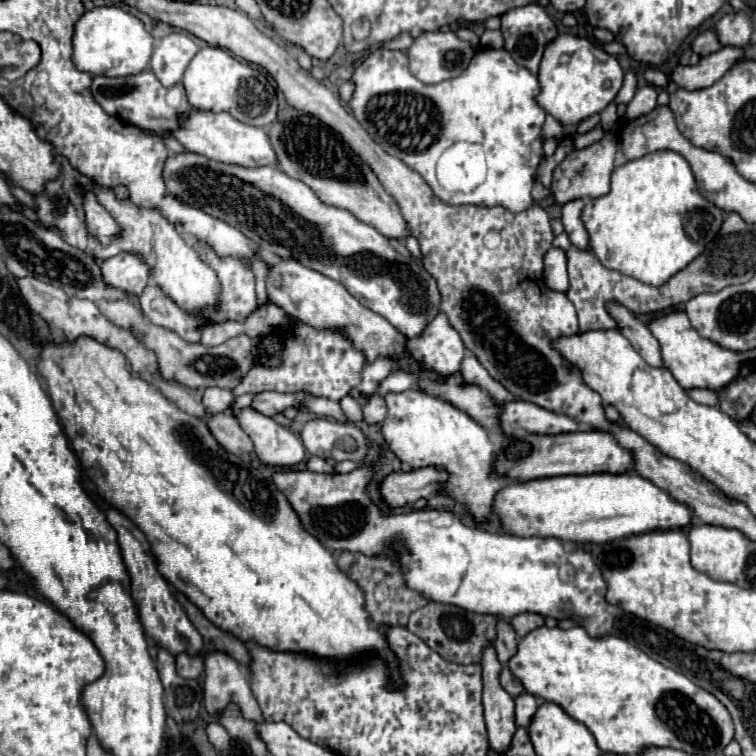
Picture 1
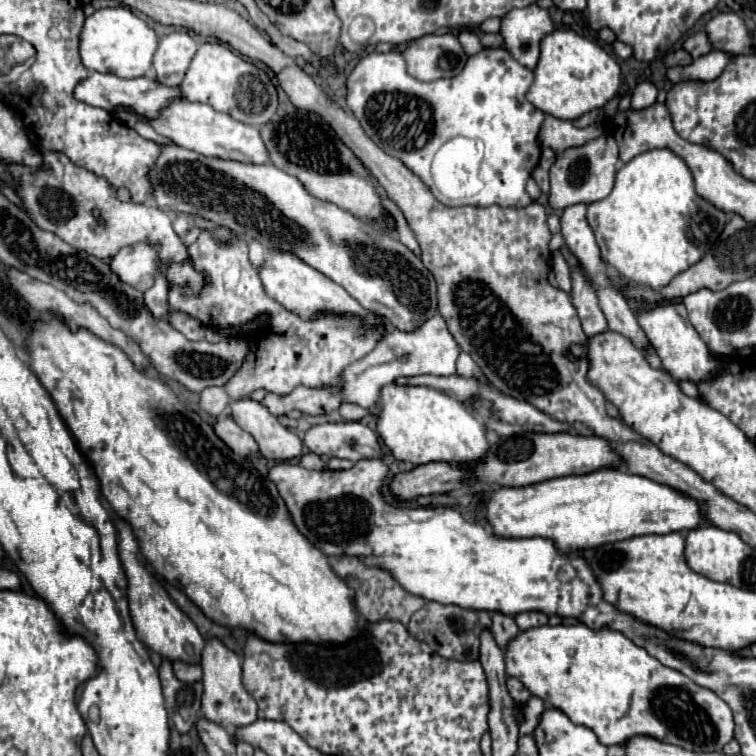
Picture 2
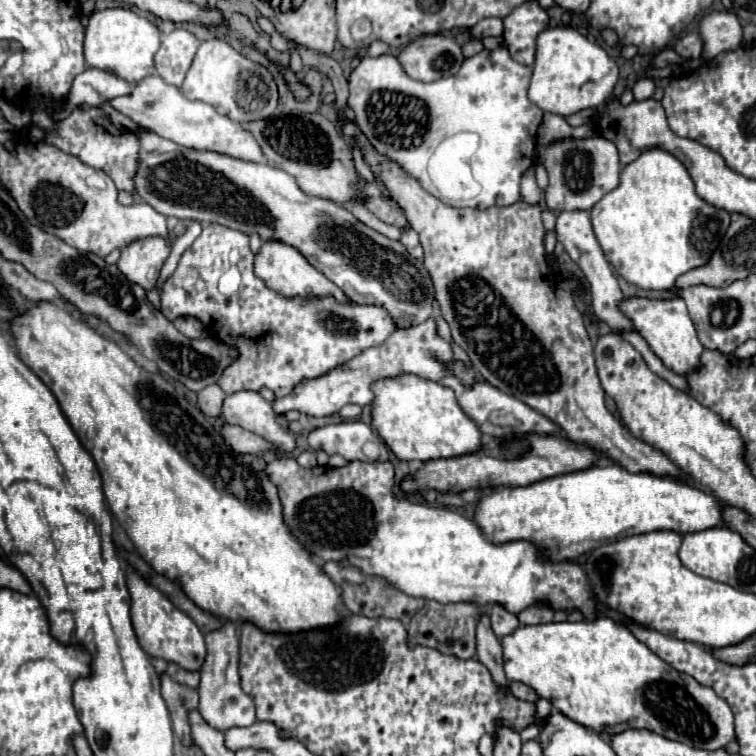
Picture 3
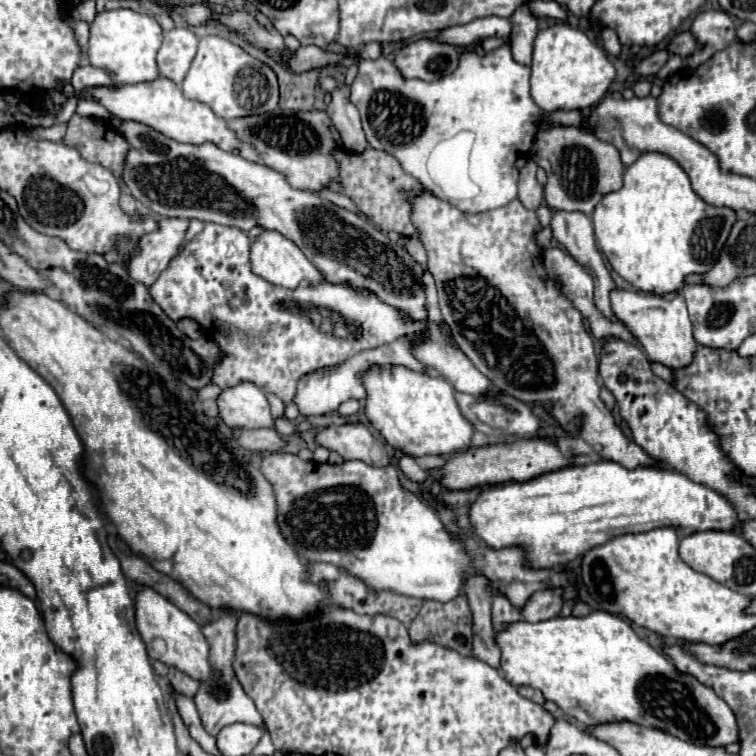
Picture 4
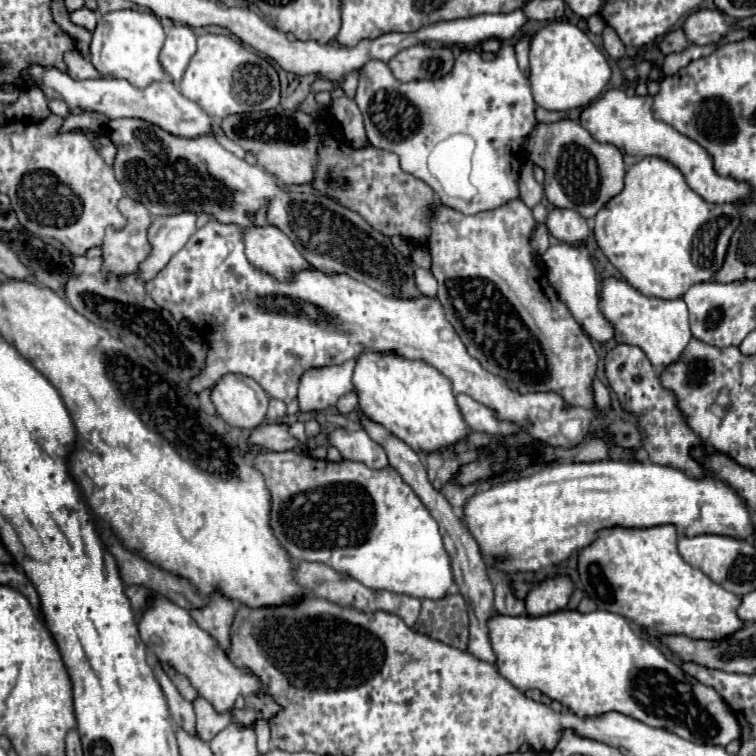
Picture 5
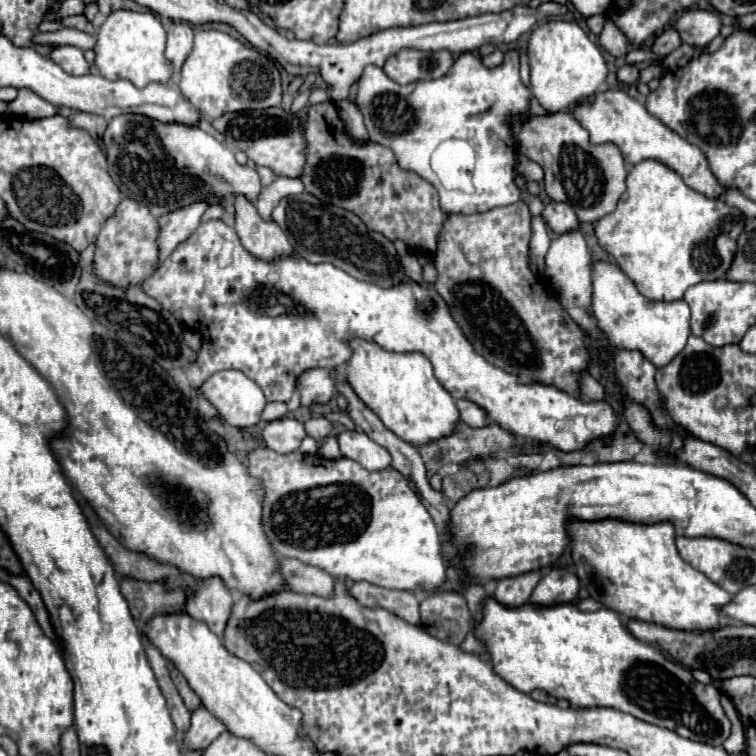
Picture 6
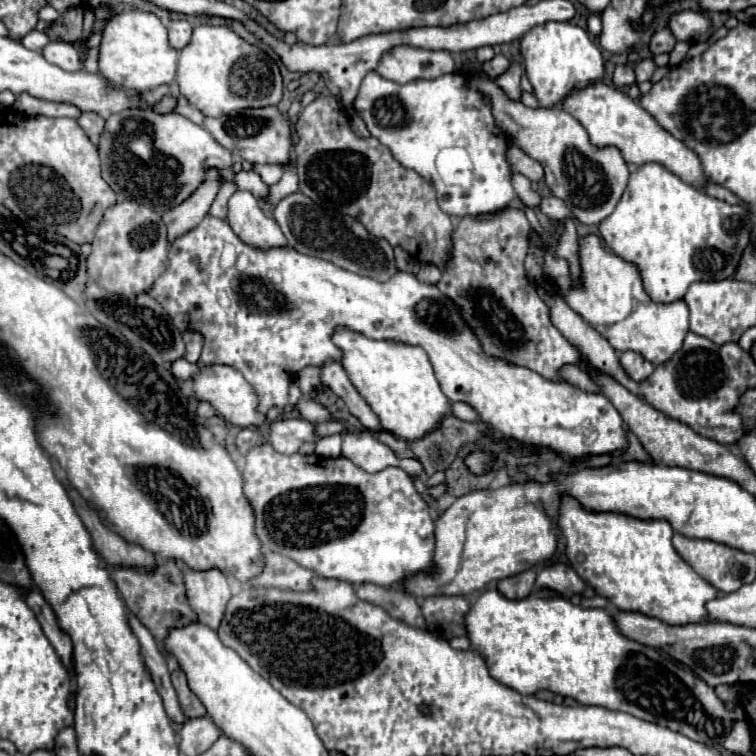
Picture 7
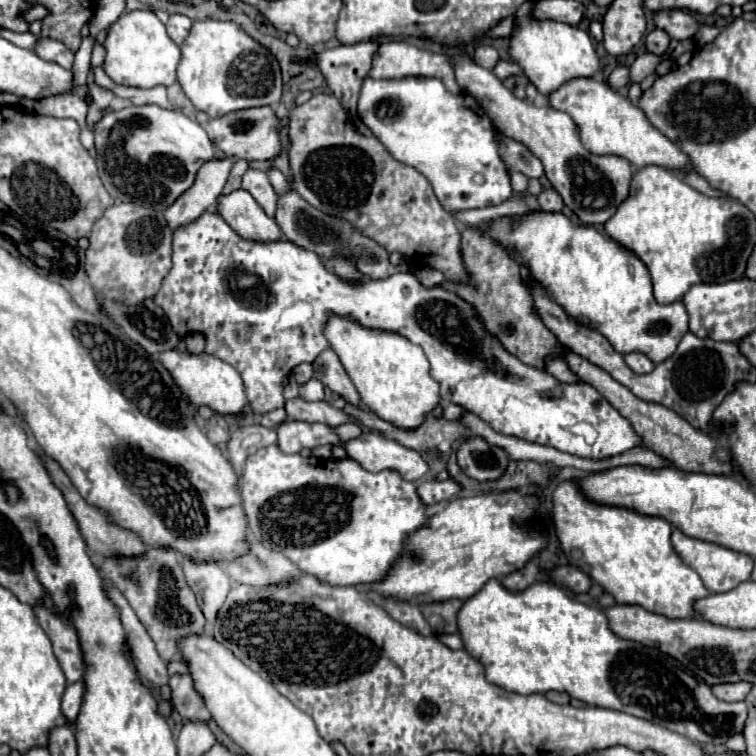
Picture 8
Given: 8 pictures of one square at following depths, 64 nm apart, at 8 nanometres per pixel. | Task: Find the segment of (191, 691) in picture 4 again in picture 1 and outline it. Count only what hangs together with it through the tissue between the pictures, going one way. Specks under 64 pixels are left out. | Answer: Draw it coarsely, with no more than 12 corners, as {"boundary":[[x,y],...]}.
{"boundary":[[176,656],[176,672],[190,680],[204,670],[200,656]]}

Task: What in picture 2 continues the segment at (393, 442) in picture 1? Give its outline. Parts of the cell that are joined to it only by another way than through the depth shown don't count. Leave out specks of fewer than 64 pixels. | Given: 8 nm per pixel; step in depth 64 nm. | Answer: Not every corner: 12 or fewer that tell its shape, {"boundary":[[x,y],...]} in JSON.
{"boundary":[[380,388],[376,430],[396,460],[488,450],[484,424],[448,392]]}

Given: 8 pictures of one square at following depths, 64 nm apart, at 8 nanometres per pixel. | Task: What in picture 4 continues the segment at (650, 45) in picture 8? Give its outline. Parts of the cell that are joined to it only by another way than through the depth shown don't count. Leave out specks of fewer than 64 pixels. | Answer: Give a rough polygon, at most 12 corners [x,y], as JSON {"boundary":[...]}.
{"boundary":[[680,32],[668,42],[666,50],[688,58],[696,52],[690,32]]}

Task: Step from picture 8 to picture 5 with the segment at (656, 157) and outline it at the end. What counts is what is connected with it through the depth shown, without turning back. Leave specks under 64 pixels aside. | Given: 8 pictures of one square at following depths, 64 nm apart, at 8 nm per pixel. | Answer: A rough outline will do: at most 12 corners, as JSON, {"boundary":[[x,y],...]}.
{"boundary":[[608,90],[580,114],[630,166],[674,164],[712,204],[750,198],[694,140],[652,116],[652,96]]}

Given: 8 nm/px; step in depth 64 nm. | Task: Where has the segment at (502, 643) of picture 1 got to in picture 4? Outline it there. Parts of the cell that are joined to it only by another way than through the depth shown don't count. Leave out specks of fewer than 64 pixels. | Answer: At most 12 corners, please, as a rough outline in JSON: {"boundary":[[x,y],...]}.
{"boundary":[[494,592],[492,622],[496,630],[520,620],[522,610]]}

